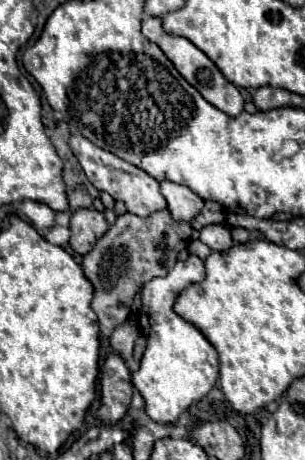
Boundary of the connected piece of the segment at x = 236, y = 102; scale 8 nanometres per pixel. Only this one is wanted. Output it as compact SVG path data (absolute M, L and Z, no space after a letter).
M145 16L145 18L143 18L143 34L145 34L151 42L155 42L155 44L165 52L165 56L175 64L175 68L179 70L179 74L181 74L191 86L195 86L195 88L203 94L203 98L205 98L207 102L211 102L213 106L217 106L219 110L223 110L223 112L229 114L229 116L237 116L239 112L243 112L243 96L241 96L241 92L237 90L237 86L231 84L231 82L221 74L221 70L219 70L193 42L189 42L187 38L181 38L181 36L171 36L171 34L167 34L167 32L161 28L161 18L155 18L155 16Z

